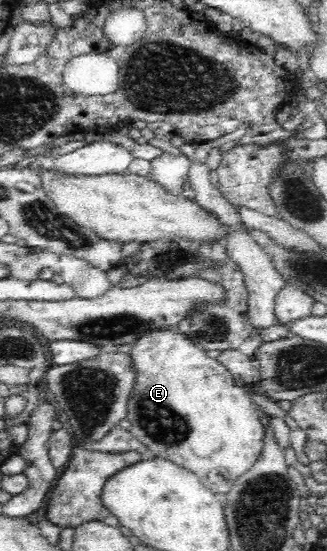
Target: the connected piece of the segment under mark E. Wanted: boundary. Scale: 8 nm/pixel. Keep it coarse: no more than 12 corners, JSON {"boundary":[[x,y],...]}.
{"boundary":[[172,331],[133,347],[129,431],[222,497],[261,459],[242,383]]}

